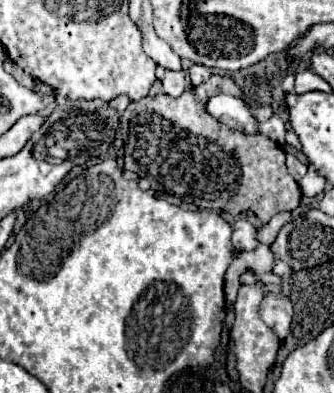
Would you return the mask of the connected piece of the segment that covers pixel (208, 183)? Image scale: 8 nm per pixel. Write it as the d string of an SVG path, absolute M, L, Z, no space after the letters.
M203 83L177 99L157 95L129 103L119 117L121 129L127 129L125 169L149 179L153 191L171 193L199 209L227 211L233 217L249 209L261 225L281 211L295 211L301 187L287 173L283 149L261 135L243 135L215 121L205 111L209 91Z

